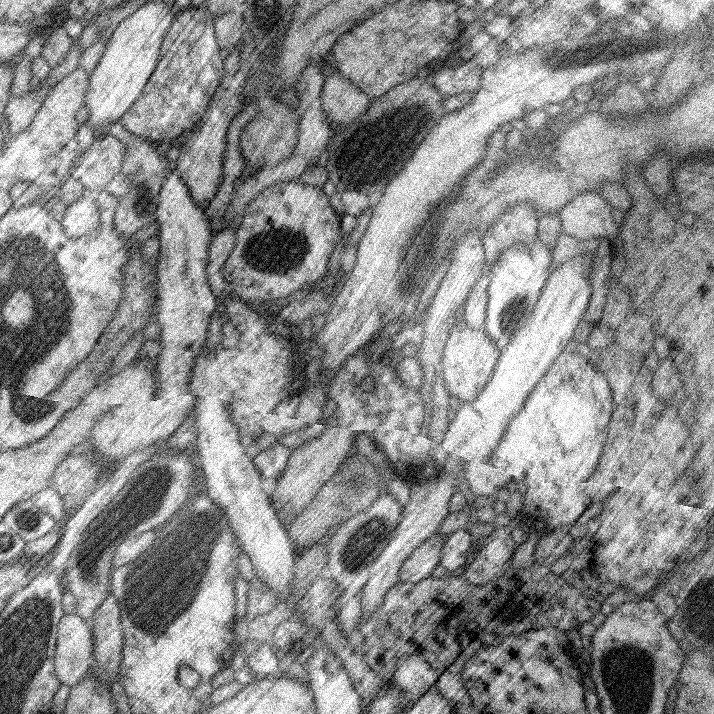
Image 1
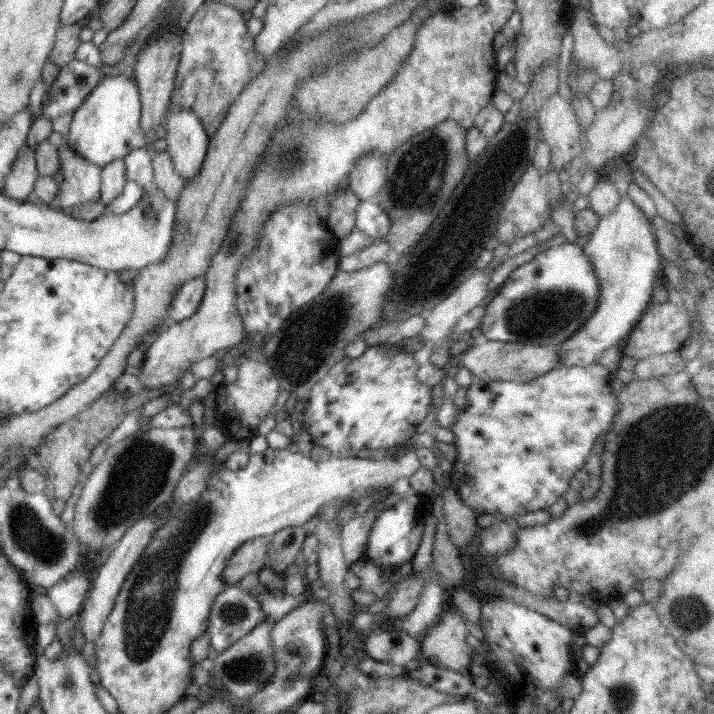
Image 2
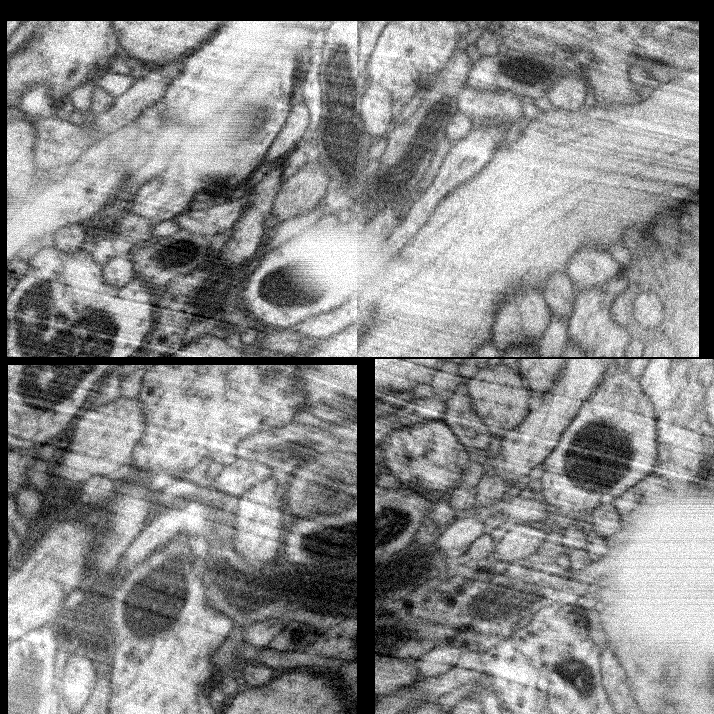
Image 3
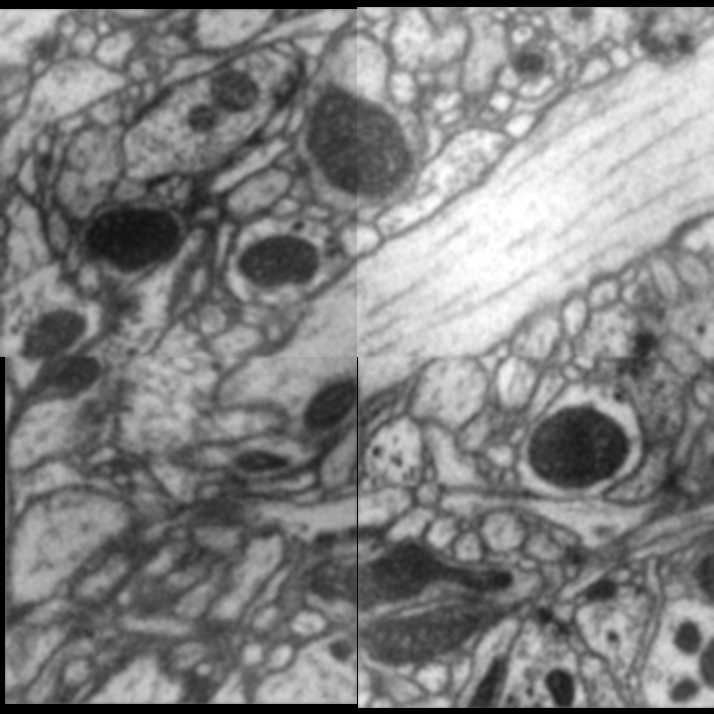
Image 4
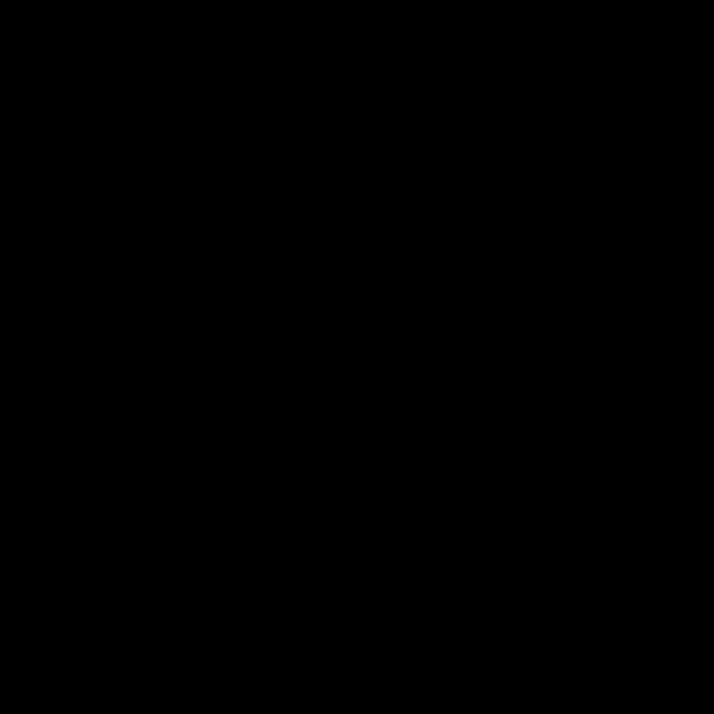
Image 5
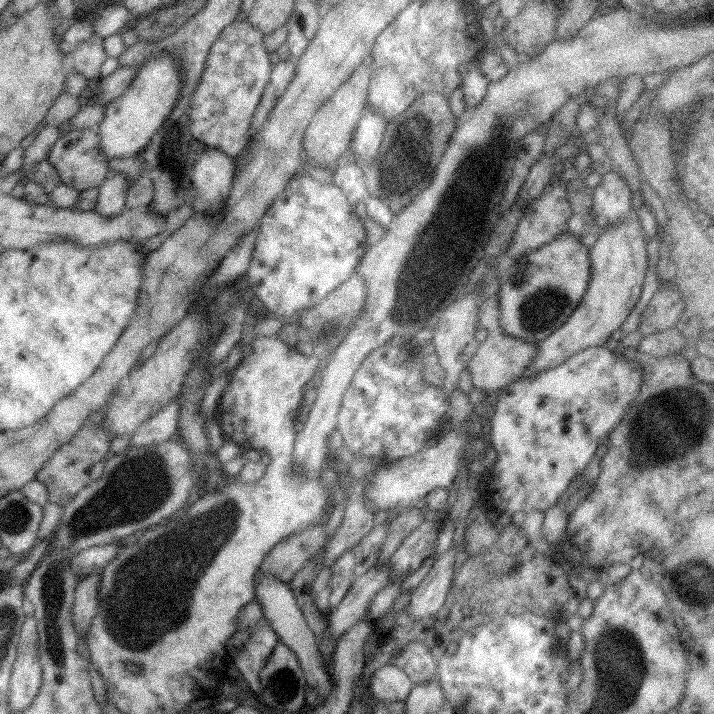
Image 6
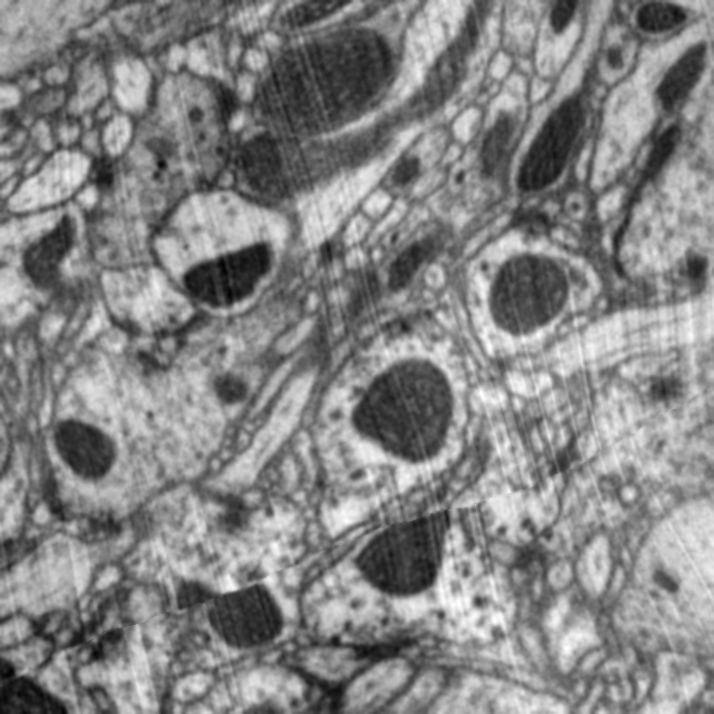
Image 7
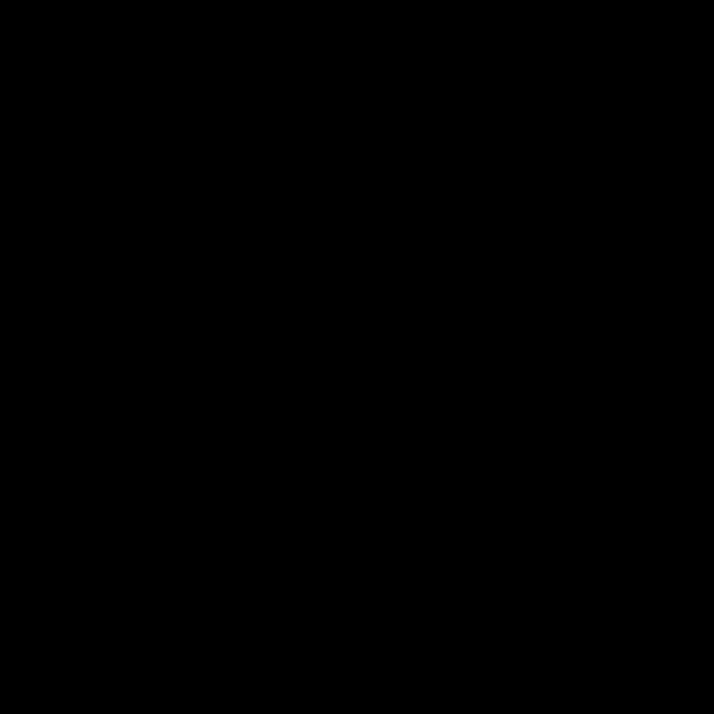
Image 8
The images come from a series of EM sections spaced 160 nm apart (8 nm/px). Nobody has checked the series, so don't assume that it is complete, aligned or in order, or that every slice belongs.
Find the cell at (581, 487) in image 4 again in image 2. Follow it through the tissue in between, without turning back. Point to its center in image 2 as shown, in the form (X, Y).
(522, 430)

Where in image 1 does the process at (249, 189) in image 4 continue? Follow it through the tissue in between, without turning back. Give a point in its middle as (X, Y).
(268, 140)

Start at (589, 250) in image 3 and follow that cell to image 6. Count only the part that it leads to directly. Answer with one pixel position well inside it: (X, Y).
(612, 199)

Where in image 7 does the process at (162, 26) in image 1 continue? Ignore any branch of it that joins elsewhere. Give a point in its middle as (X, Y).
(62, 173)

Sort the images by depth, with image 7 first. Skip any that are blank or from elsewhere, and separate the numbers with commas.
7, 2, 6, 1, 3, 4

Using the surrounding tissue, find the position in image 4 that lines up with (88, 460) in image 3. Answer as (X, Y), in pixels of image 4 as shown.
(59, 433)

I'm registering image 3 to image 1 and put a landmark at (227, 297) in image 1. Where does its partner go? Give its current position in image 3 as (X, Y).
(244, 323)

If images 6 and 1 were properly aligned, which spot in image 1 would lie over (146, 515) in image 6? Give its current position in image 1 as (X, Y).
(161, 509)

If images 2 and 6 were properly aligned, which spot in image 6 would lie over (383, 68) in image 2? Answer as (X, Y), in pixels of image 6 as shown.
(371, 73)

